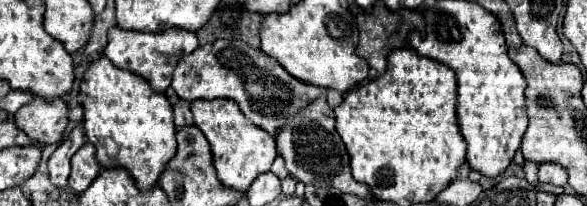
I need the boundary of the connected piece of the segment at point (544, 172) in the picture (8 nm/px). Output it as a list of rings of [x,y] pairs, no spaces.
[[[541,163],[539,165],[539,181],[541,183],[551,183],[551,185],[563,187],[567,183],[567,173],[557,163]]]

